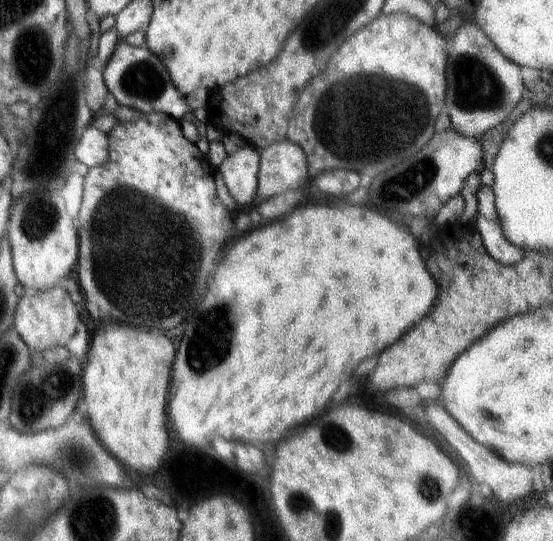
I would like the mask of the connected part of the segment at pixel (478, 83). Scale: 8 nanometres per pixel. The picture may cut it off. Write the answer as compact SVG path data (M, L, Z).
M463 22L456 30L445 65L445 112L451 114L453 130L473 140L503 124L523 98L521 67L509 60L482 30Z

